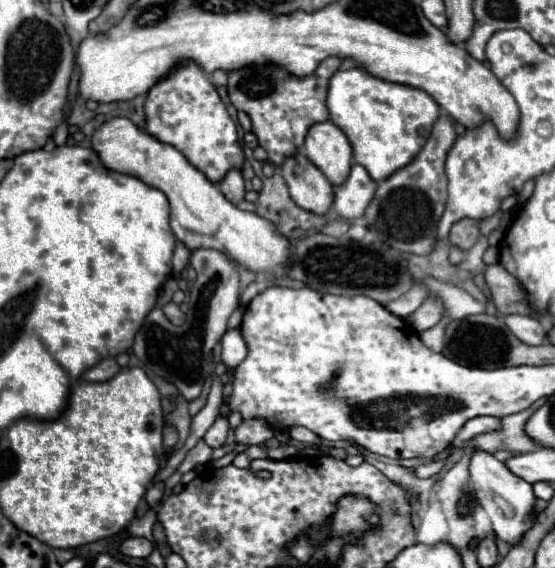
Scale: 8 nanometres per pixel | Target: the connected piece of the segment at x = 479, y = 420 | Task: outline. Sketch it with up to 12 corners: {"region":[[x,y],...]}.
{"region":[[476,416],[456,434],[454,448],[460,448],[478,434],[500,430],[494,416]]}

